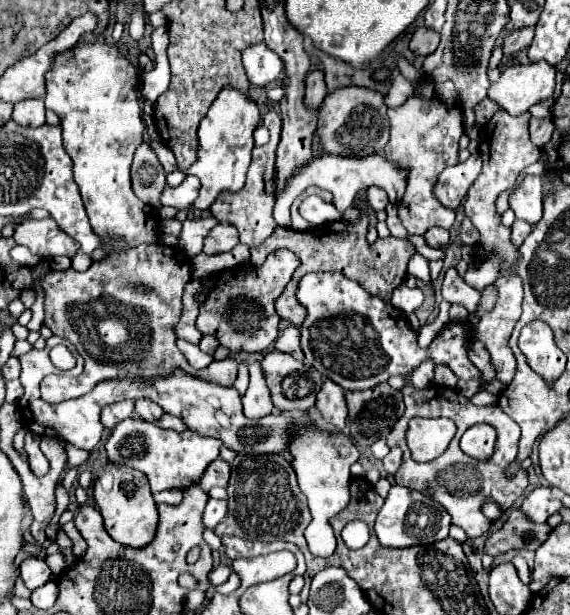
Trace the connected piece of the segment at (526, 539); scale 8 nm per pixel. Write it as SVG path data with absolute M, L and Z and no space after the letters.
M517 508L509 514L507 522L487 538L485 554L497 556L513 548L537 550L545 542L549 532L551 526L547 522L535 524L521 512L521 508Z

